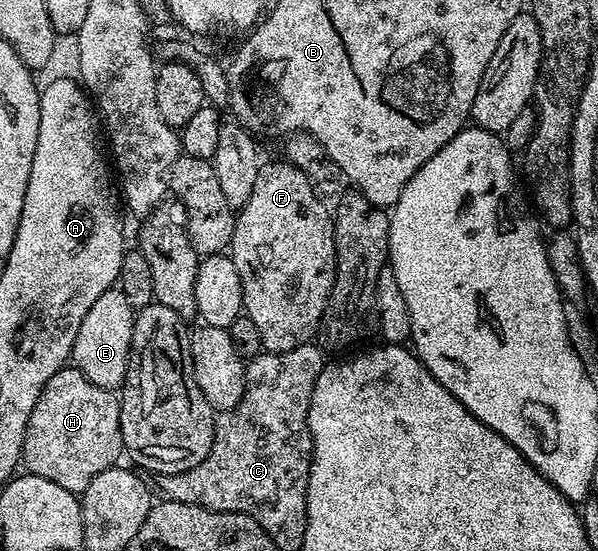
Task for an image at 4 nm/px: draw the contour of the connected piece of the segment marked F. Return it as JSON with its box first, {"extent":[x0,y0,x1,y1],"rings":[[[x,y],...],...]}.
{"extent":[228,163,336,352],"rings":[[[263,163],[256,175],[252,194],[242,208],[237,209],[234,233],[230,239],[228,255],[240,274],[242,287],[242,310],[252,318],[260,333],[260,342],[268,352],[287,352],[296,346],[309,344],[319,335],[322,315],[334,285],[336,250],[334,249],[334,222],[331,209],[325,208],[308,178],[295,164]]]}

